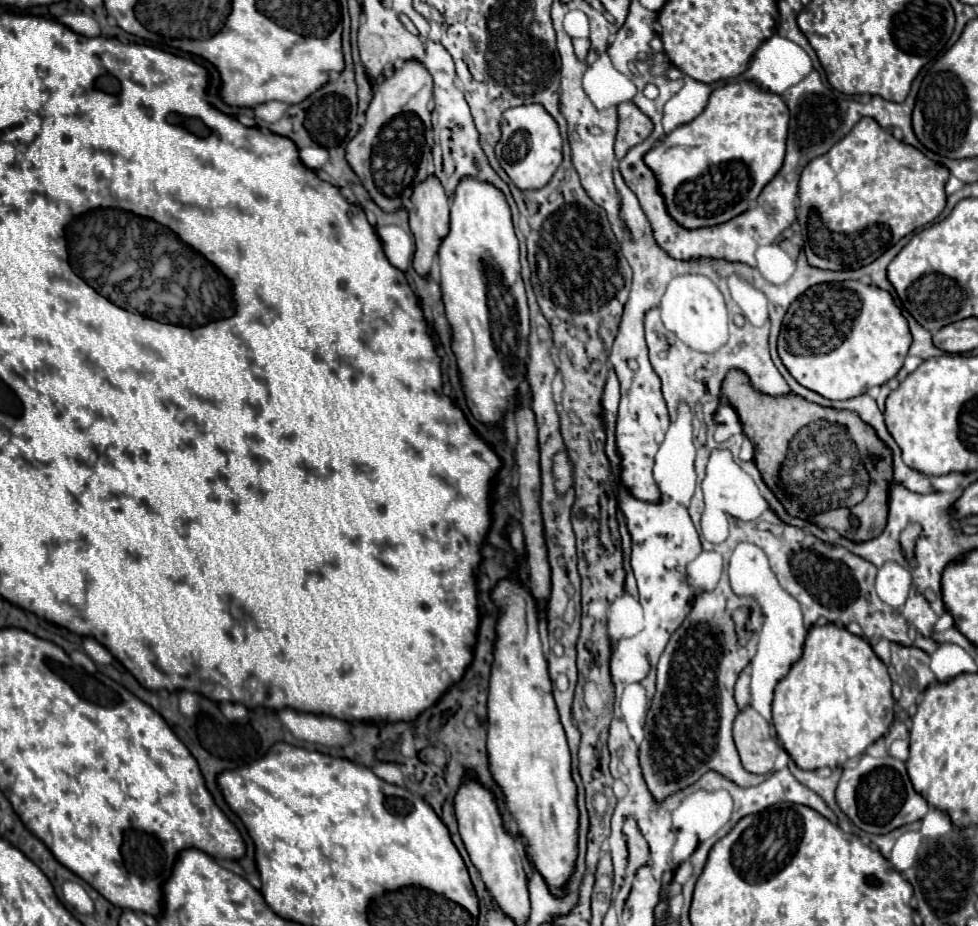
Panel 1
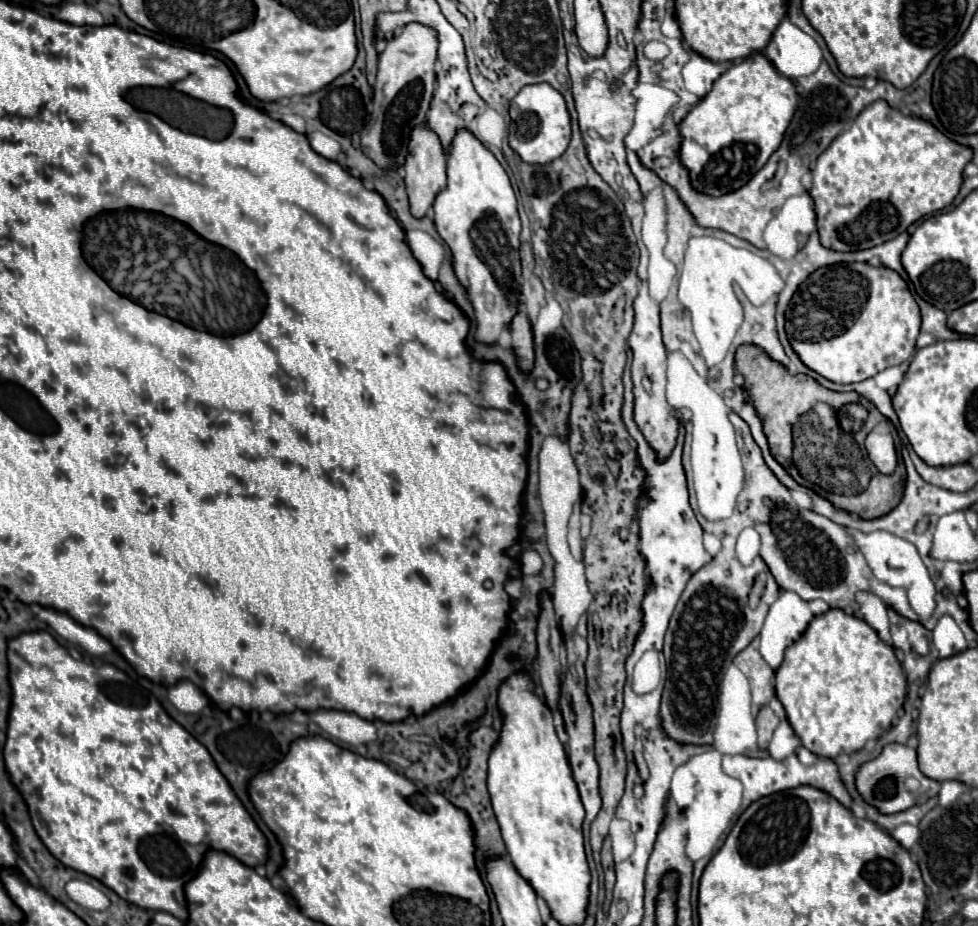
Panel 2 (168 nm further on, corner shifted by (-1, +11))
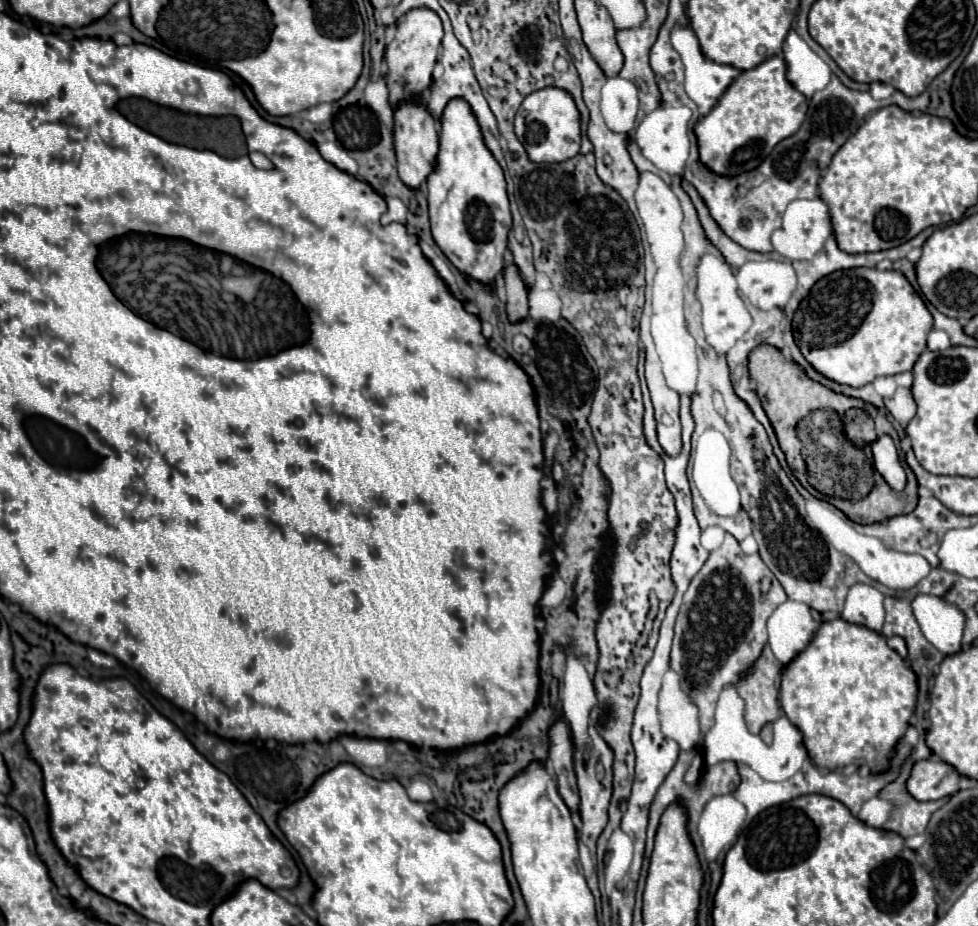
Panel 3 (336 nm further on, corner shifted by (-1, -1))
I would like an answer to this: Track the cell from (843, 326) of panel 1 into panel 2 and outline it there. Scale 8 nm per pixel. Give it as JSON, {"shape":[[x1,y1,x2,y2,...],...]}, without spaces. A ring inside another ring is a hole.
{"shape":[[866,262,818,268,800,284,786,310,786,334,800,360,814,372,838,384,862,382,888,366,910,360,916,352,920,322,920,308,906,280,886,266,870,266]]}

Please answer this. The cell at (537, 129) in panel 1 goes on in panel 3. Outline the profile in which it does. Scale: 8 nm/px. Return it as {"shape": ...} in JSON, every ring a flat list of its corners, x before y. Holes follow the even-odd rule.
{"shape":[[542,88,528,94,516,112,514,132,528,152,528,158,536,164,564,162,580,150,580,114,572,96,562,88]]}

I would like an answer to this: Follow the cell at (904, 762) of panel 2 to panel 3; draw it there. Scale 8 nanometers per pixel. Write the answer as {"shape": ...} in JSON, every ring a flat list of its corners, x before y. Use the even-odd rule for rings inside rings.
{"shape":[[918,760,914,762,906,780,908,794,918,802,940,800,952,796,958,790,960,774,942,760]]}

